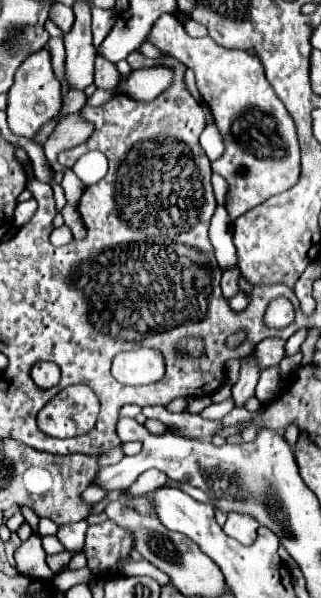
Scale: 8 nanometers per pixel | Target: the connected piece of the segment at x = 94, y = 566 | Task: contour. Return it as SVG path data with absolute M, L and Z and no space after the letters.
M112 520L94 524L86 532L84 552L88 558L88 568L94 576L114 574L114 566L118 564L118 560L126 558L132 550L134 534Z

